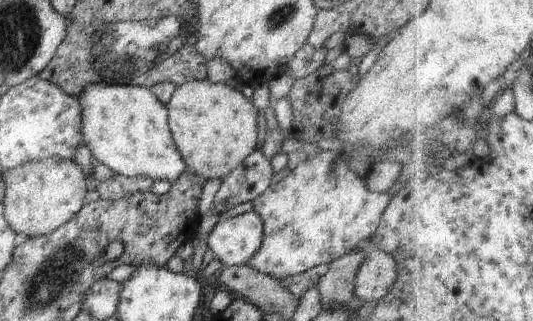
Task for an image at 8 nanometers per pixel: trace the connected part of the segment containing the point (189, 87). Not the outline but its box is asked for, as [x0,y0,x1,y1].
[166,80,259,180]

